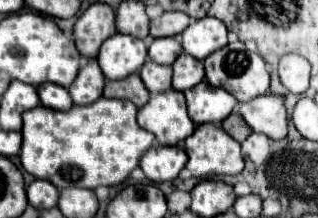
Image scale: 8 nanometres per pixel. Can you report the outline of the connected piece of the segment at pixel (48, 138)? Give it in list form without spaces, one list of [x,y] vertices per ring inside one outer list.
[[[105,97],[85,107],[73,105],[69,111],[53,111],[37,105],[23,113],[21,165],[35,179],[45,179],[57,189],[119,185],[155,141],[153,133],[137,125],[135,115],[137,107],[131,101]]]

